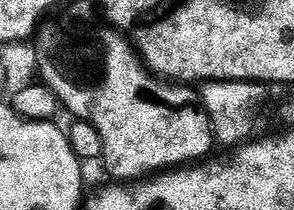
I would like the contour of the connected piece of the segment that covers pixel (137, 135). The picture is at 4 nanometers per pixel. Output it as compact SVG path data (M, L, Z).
M137 52L126 57L126 61L118 61L118 65L110 69L110 81L106 81L106 89L102 89L102 93L74 93L64 81L58 81L58 89L53 93L58 97L59 104L73 114L73 118L90 121L100 131L100 139L104 139L102 161L118 183L138 183L151 175L201 162L209 158L206 156L210 148L216 145L199 94L193 88L187 93L174 93L174 83L167 83L148 72Z

